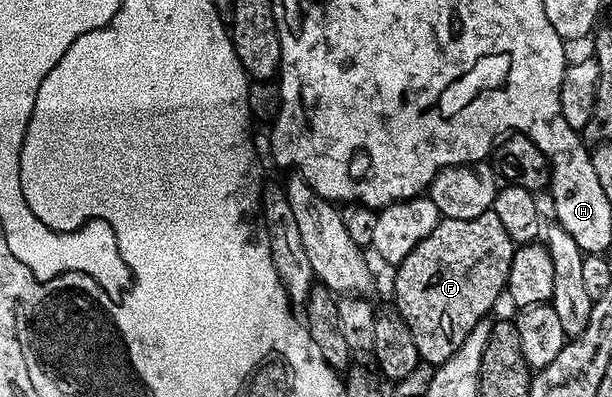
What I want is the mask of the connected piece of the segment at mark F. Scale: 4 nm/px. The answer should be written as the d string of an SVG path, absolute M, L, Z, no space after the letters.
M489 209L473 219L441 217L433 231L395 267L395 309L410 328L410 336L414 337L415 348L425 365L437 366L448 361L472 329L489 317L500 293L508 286L513 253L514 243L506 236L506 228L502 228L498 216Z

